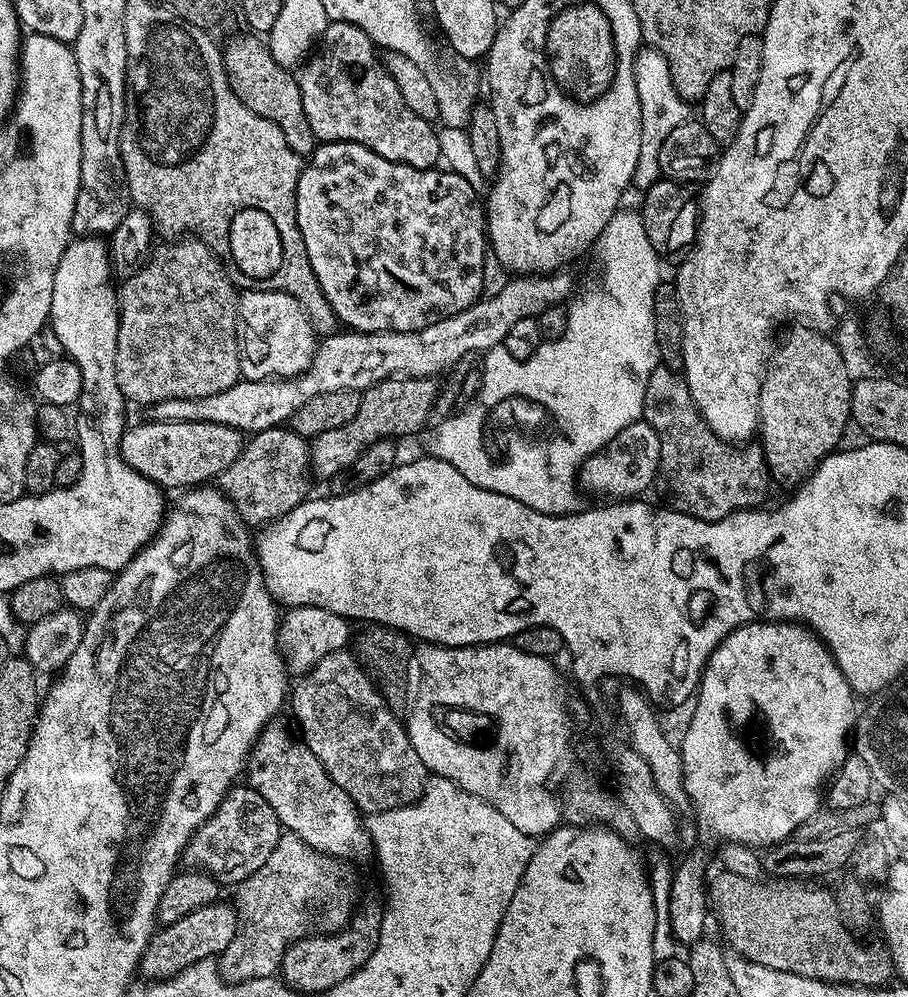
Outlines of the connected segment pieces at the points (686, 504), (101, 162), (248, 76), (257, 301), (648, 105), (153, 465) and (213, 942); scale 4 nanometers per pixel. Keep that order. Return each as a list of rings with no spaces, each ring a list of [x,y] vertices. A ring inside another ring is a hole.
[[[656,368],[644,387],[644,414],[643,423],[648,424],[658,434],[660,439],[660,472],[668,479],[668,488],[677,496],[675,511],[684,512],[699,520],[709,522],[724,522],[731,512],[739,508],[743,510],[756,510],[768,496],[768,480],[770,473],[764,458],[761,445],[756,442],[747,443],[742,452],[739,447],[733,446],[729,441],[721,440],[710,430],[710,426],[700,415],[694,398],[688,389],[688,382],[675,368]]]
[[[106,98],[104,106],[96,106],[96,116],[82,116],[80,185],[72,219],[72,230],[77,237],[103,237],[103,232],[112,232],[124,219],[129,219],[133,202],[120,153],[120,131],[123,126],[124,98]]]
[[[247,35],[236,37],[222,48],[224,69],[234,94],[251,112],[277,124],[286,142],[301,158],[311,156],[318,147],[318,141],[314,130],[310,130],[310,122],[302,106],[299,79],[276,61],[267,43],[259,35]]]
[[[241,291],[236,306],[236,335],[240,342],[240,375],[246,380],[299,376],[310,366],[317,333],[299,302],[285,292]]]
[[[641,46],[636,50],[634,58],[634,86],[638,90],[638,106],[640,107],[640,145],[638,146],[638,166],[634,166],[631,187],[647,190],[661,179],[658,166],[658,150],[662,150],[662,142],[666,142],[666,134],[676,126],[682,126],[689,119],[689,105],[674,90],[670,78],[670,66],[666,66],[666,58],[657,48]]]
[[[157,420],[143,422],[128,428],[118,439],[120,457],[132,469],[150,478],[161,489],[204,486],[215,481],[238,458],[246,443],[245,433],[230,426],[210,422],[182,422],[181,420]]]
[[[224,903],[202,906],[202,910],[194,910],[194,914],[186,914],[186,918],[178,918],[178,922],[163,925],[159,930],[153,931],[152,939],[140,959],[140,968],[156,968],[155,979],[165,981],[203,959],[219,957],[236,937],[238,927],[235,907],[231,903]]]

